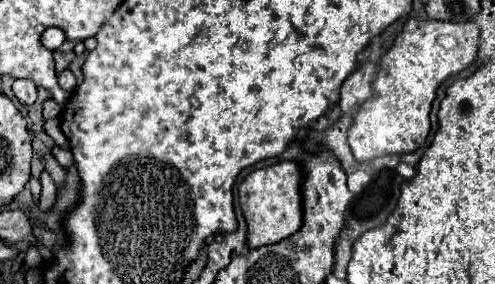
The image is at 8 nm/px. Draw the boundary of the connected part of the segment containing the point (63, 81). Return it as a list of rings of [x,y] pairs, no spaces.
[[[65,68],[65,70],[59,74],[59,86],[61,86],[63,90],[67,90],[67,92],[73,92],[73,90],[75,90],[77,78],[75,78],[75,74],[73,74],[69,68]]]

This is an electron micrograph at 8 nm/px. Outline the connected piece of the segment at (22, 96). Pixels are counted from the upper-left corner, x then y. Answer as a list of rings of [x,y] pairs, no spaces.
[[[15,80],[13,82],[13,94],[23,106],[31,106],[37,100],[37,86],[29,80]]]

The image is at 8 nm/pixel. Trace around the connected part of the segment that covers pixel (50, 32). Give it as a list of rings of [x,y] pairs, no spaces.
[[[47,28],[45,32],[43,32],[43,36],[41,36],[41,42],[43,42],[43,46],[47,48],[47,50],[57,50],[61,44],[63,44],[63,40],[65,40],[65,34],[59,30],[59,28]]]

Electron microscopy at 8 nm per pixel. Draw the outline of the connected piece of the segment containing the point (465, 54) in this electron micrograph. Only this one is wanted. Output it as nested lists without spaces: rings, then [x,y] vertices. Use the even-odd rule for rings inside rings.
[[[411,18],[405,24],[403,32],[397,36],[393,48],[381,58],[381,68],[373,80],[373,92],[377,94],[365,100],[365,104],[361,104],[361,108],[353,116],[353,124],[349,126],[347,138],[355,160],[365,162],[387,154],[415,152],[425,142],[431,128],[429,110],[431,110],[431,102],[435,100],[435,90],[445,78],[457,74],[475,60],[477,42],[479,42],[479,28],[473,22],[441,22],[441,20]]]

